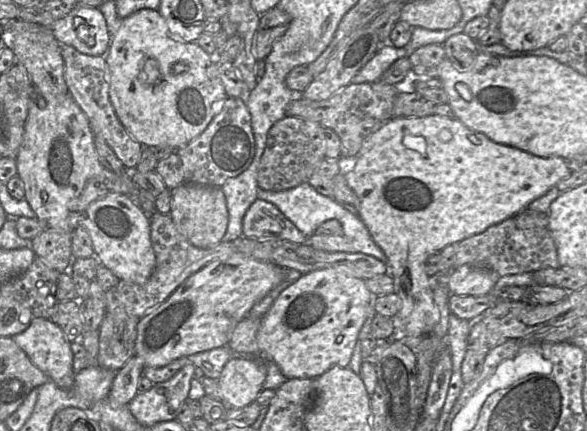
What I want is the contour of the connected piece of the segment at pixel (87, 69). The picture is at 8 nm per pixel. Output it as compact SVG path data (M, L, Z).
M62 45L65 63L64 78L69 93L89 119L94 134L101 136L126 168L135 168L141 159L143 146L136 141L119 120L110 100L109 69L103 56L80 53L70 45Z

